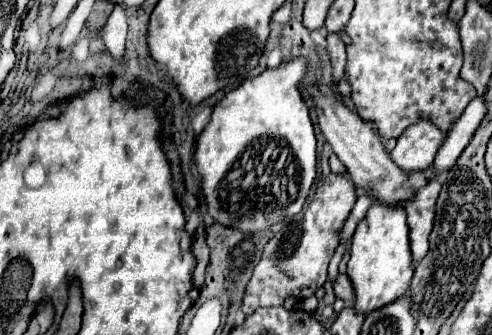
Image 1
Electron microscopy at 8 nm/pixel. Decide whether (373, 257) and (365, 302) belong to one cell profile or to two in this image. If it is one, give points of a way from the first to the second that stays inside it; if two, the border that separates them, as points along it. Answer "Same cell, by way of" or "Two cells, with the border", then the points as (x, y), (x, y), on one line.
Same cell, by way of (364, 284)

